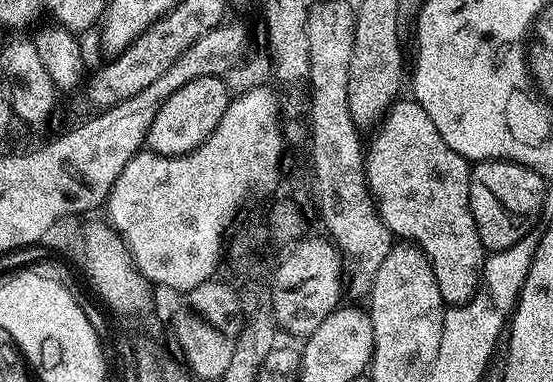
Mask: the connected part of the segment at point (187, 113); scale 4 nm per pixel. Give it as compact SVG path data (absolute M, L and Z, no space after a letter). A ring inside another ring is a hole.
M220 77L207 79L191 79L187 87L179 87L171 99L159 107L159 115L155 115L155 123L151 123L147 145L154 153L162 153L168 157L178 157L189 153L202 145L219 127L219 119L223 119L223 111L227 111L231 100L231 92Z

